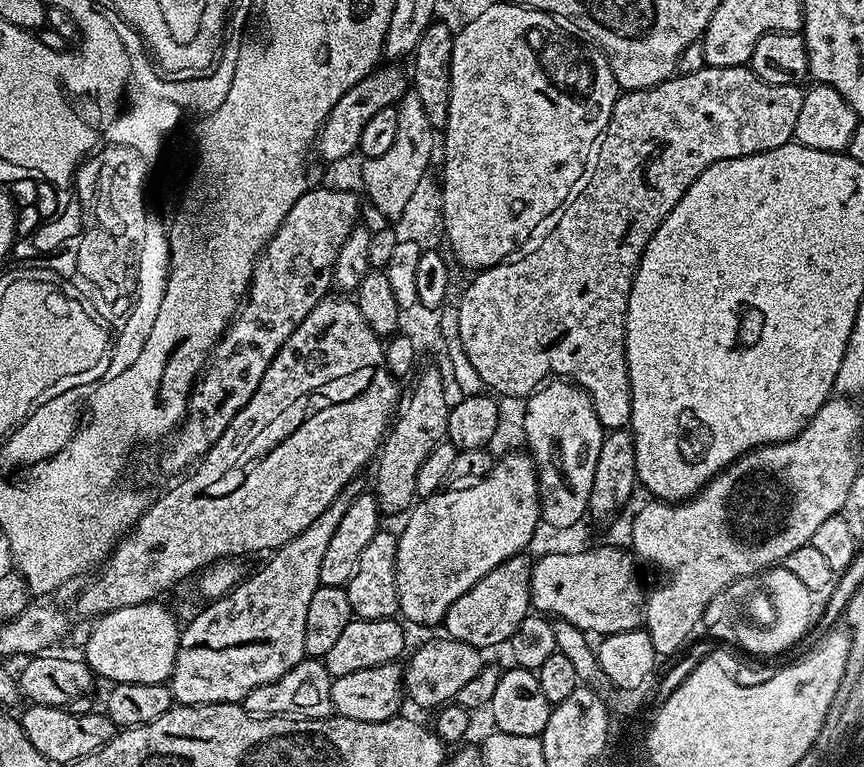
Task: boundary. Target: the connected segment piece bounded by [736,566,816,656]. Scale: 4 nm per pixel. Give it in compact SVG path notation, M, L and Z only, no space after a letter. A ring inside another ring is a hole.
M782 566L771 568L763 575L763 589L774 606L775 620L769 627L763 627L752 621L745 621L736 630L737 642L748 652L758 656L778 654L786 649L793 649L810 631L815 616L813 593L806 589L790 570ZM813 618L813 619L812 619Z

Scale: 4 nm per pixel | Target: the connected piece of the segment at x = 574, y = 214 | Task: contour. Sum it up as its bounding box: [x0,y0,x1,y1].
[455,66,805,429]

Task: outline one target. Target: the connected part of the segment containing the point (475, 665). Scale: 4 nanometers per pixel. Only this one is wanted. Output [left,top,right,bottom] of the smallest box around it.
[406,638,486,709]

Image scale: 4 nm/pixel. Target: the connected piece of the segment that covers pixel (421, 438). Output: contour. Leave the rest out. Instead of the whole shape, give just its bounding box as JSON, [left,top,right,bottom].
[374,368,449,513]

